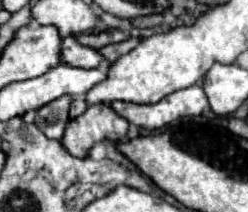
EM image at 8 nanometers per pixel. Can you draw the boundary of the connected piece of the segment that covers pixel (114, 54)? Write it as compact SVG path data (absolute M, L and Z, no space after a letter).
M126 40L126 42L120 42L120 44L110 44L110 46L100 48L100 54L104 56L104 60L114 62L114 60L118 60L122 54L130 52L134 46L136 46L136 40L134 40L134 42L128 42L128 40Z

